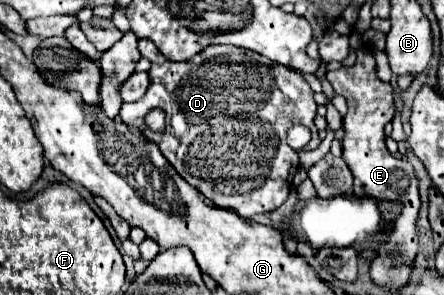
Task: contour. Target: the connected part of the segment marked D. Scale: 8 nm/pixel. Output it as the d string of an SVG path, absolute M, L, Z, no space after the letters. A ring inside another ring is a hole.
M138 40L138 50L144 58L152 62L150 68L150 88L142 100L134 104L122 104L120 118L122 122L136 126L144 132L148 140L154 140L168 162L178 170L178 174L192 184L198 192L210 198L218 208L234 210L242 218L252 218L254 214L272 212L288 198L292 178L298 172L300 158L298 152L286 144L286 132L294 124L304 124L312 132L312 140L308 142L306 150L314 150L320 144L318 130L314 126L316 118L316 102L314 92L302 78L302 74L282 68L280 64L220 64L216 58L224 56L240 56L240 54L254 54L250 50L240 50L234 46L210 46L194 56L190 62L172 62L164 58L164 54L156 48L150 40ZM154 108L170 110L166 112L166 132L152 132L146 124L146 114Z

